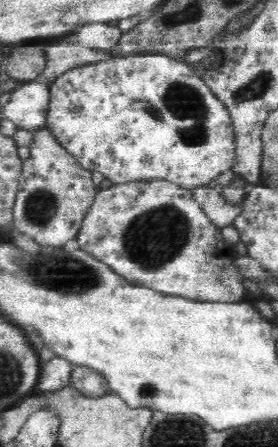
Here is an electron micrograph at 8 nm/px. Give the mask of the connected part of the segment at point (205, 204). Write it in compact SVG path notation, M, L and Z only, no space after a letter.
M201 185L199 188L191 189L191 192L210 222L220 229L232 225L236 217L242 213L242 203L229 204L218 187Z

